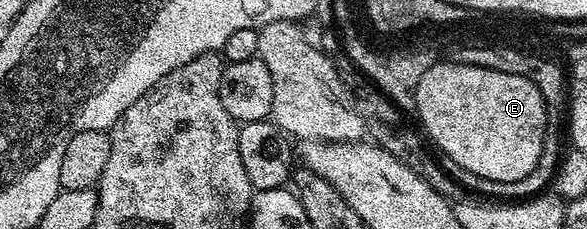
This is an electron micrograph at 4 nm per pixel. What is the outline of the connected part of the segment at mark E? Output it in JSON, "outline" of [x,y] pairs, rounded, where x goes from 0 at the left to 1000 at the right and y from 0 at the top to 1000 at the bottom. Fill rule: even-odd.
{"outline":[[[768,262],[738,266],[712,349],[705,498],[716,511],[724,568],[721,581],[734,633],[738,620],[773,721],[785,725],[811,777],[825,777],[826,799],[889,786],[889,769],[903,769],[903,751],[910,751],[923,681],[927,585],[932,576],[932,472],[923,402],[899,332],[876,332],[869,314]]]}

